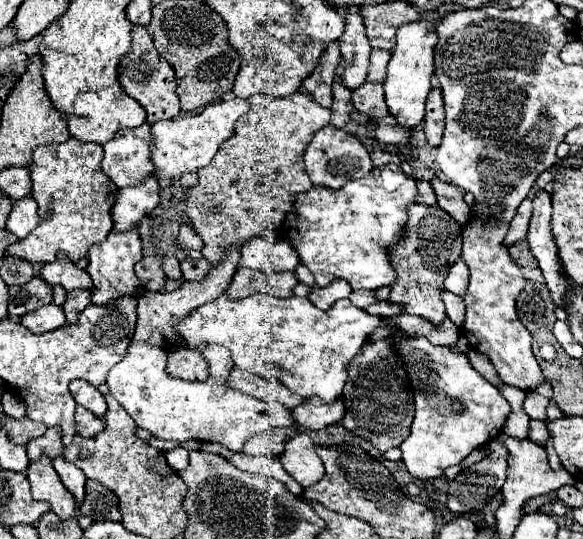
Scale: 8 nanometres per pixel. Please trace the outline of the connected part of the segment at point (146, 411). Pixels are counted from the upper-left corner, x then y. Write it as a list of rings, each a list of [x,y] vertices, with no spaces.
[[[137,343],[129,347],[127,355],[109,371],[106,383],[111,394],[133,417],[137,427],[147,429],[157,439],[173,439],[179,443],[187,439],[211,441],[241,453],[249,437],[275,427],[293,425],[291,411],[281,403],[255,399],[225,385],[227,375],[233,369],[231,355],[225,347],[209,344],[202,351],[202,356],[208,362],[209,379],[203,383],[191,383],[165,375],[167,351],[147,343]]]

